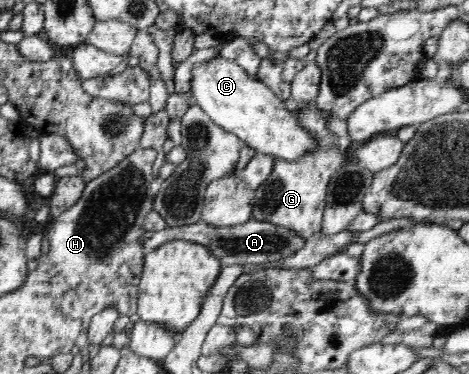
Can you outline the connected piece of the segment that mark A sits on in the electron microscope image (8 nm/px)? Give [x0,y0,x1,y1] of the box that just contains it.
[140,218,307,266]

